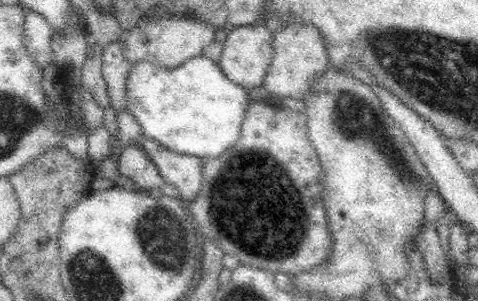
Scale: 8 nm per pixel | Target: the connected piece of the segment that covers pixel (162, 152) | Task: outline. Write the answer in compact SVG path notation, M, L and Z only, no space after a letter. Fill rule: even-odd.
M140 137L132 144L142 146L148 158L156 164L164 183L174 185L178 189L181 200L187 203L196 199L202 191L202 158L193 155L182 155L162 147L157 141Z

